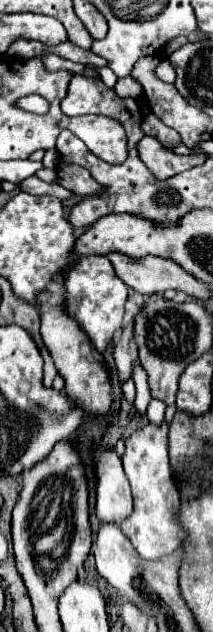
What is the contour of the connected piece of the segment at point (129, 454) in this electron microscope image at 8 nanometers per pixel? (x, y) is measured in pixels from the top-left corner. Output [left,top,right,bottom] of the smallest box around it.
[120,424,182,560]

